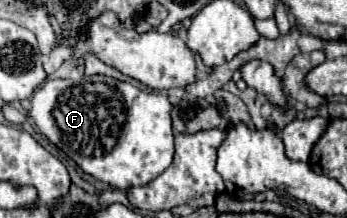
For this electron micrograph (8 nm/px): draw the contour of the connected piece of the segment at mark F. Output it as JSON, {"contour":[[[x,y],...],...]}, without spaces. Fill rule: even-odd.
{"contour":[[[81,76],[77,80],[47,80],[31,100],[29,118],[37,130],[47,136],[59,150],[63,150],[77,166],[109,184],[111,188],[127,192],[133,186],[145,186],[157,178],[173,160],[173,130],[171,130],[171,104],[165,94],[141,92],[129,82],[119,82],[107,76]]]}

